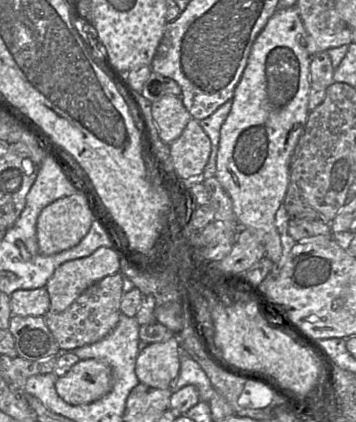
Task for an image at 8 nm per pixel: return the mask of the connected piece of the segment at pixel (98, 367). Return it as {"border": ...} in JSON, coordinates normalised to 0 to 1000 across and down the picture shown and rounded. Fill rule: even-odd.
{"border":[[[270,851],[222,853],[177,891],[160,893],[154,919],[160,934],[191,957],[250,957],[309,927],[315,896],[315,874],[301,860]]]}

